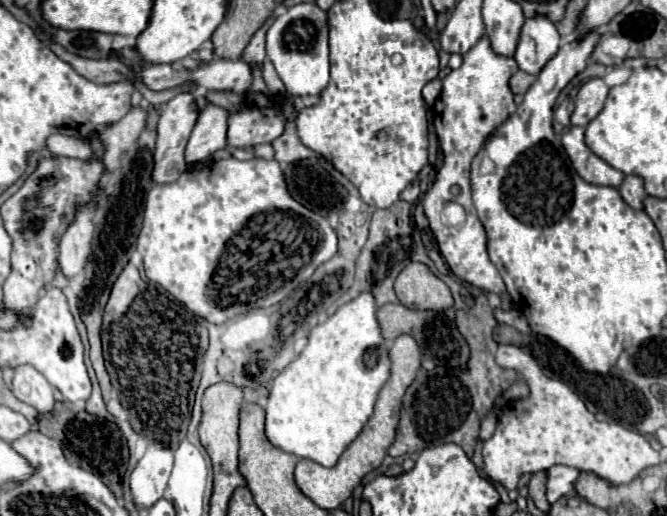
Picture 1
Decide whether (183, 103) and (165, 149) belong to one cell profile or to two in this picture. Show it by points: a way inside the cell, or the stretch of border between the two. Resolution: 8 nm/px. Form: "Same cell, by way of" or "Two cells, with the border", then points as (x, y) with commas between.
Same cell, by way of (174, 117), (164, 122)

